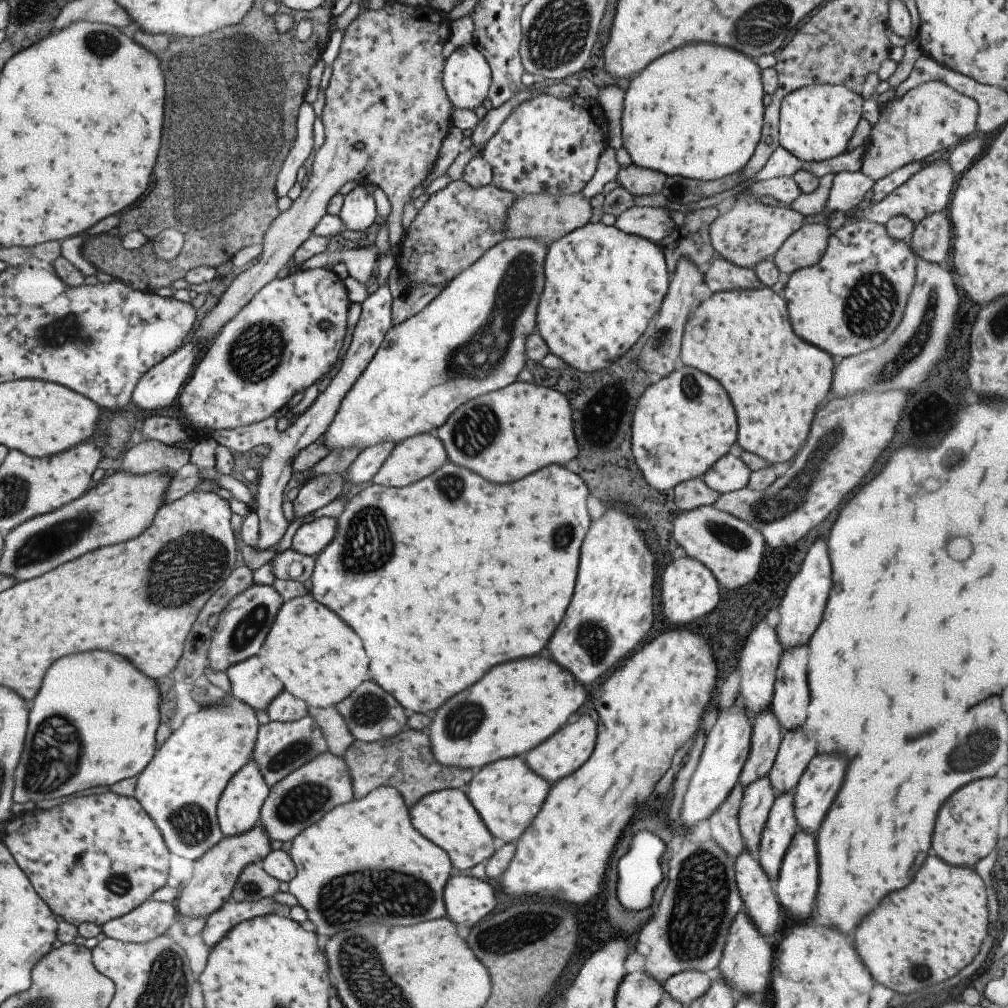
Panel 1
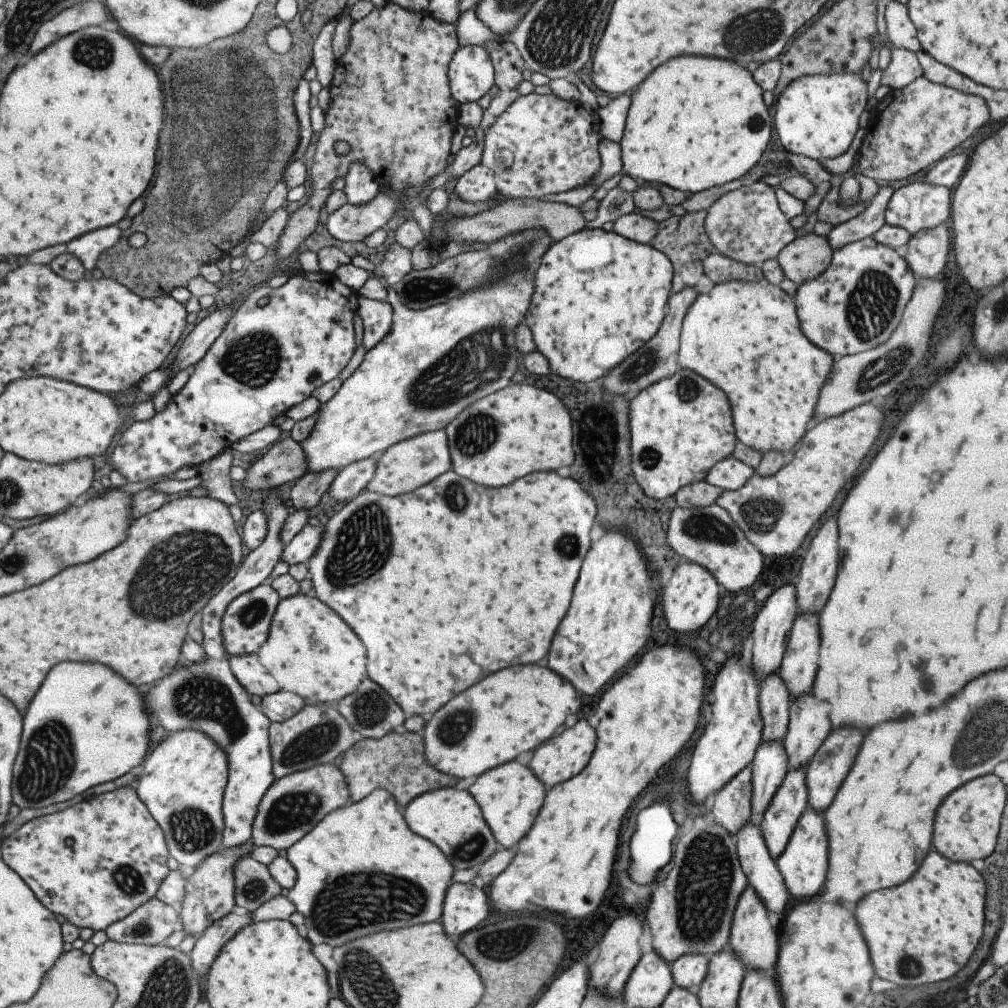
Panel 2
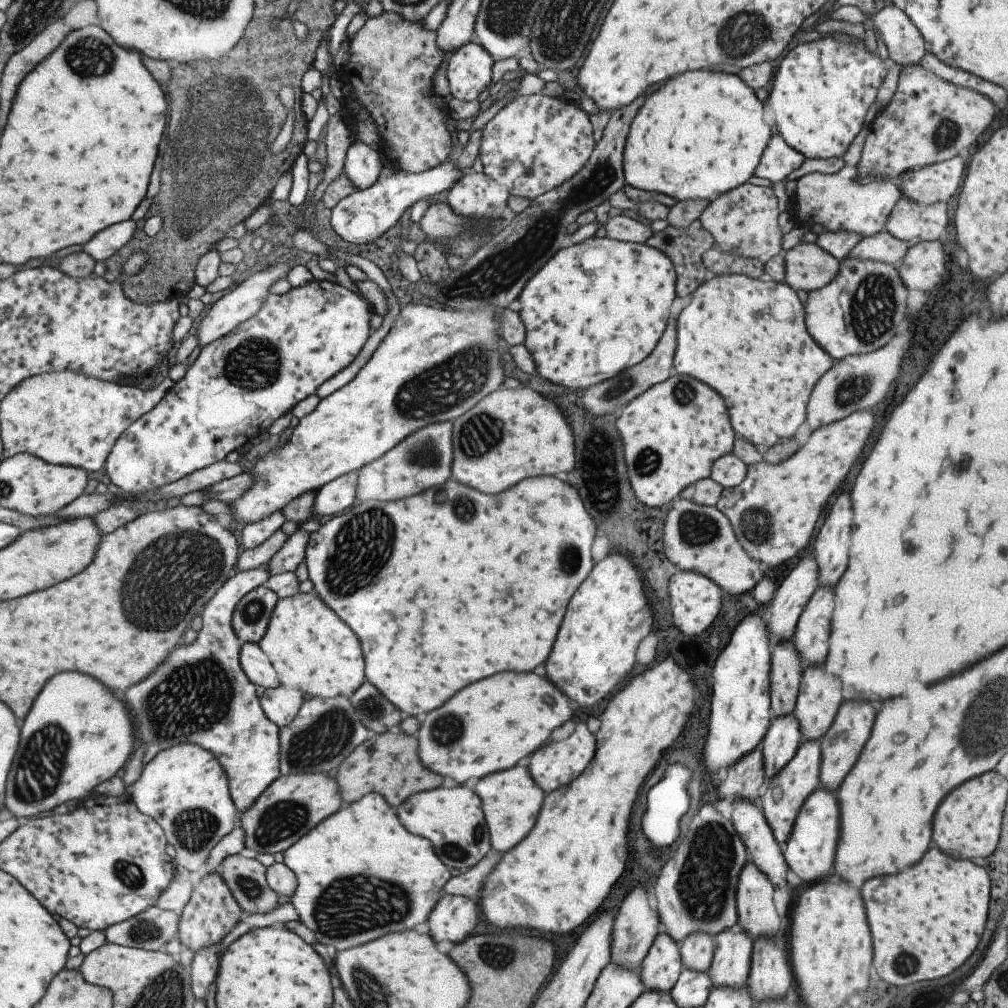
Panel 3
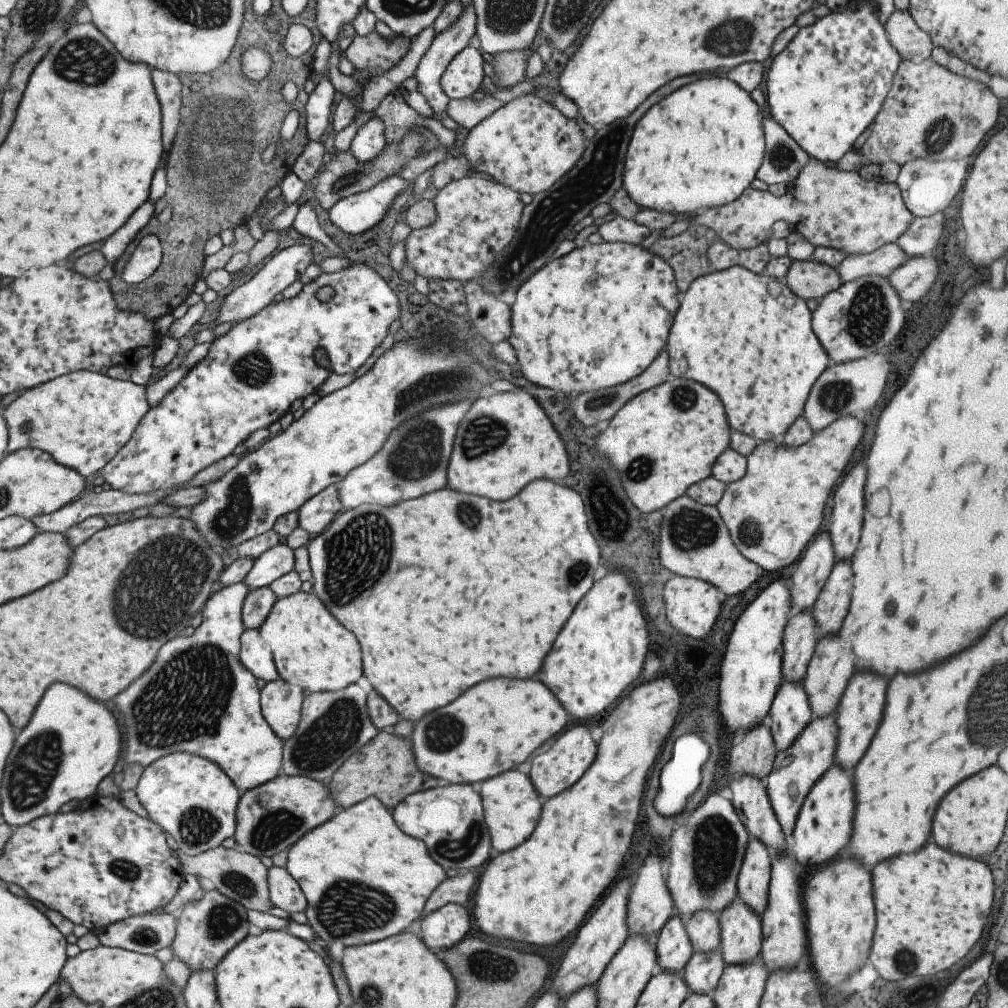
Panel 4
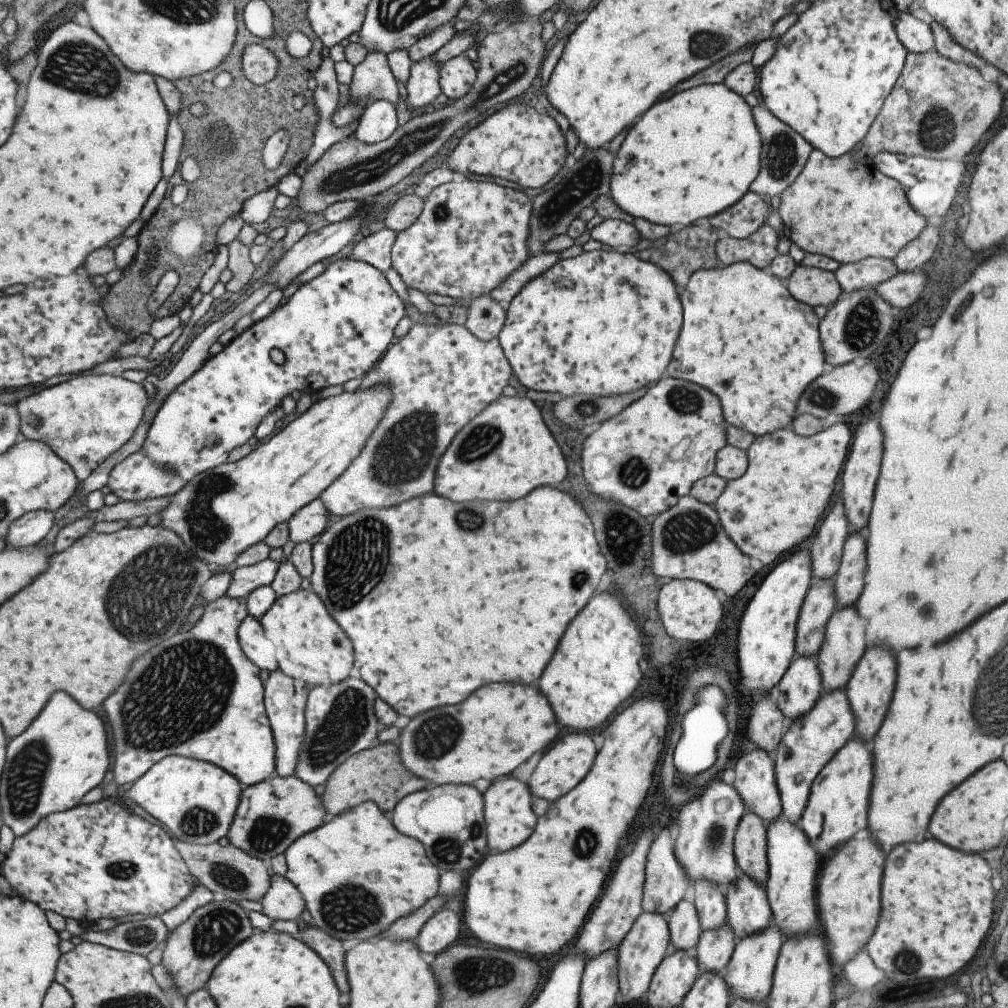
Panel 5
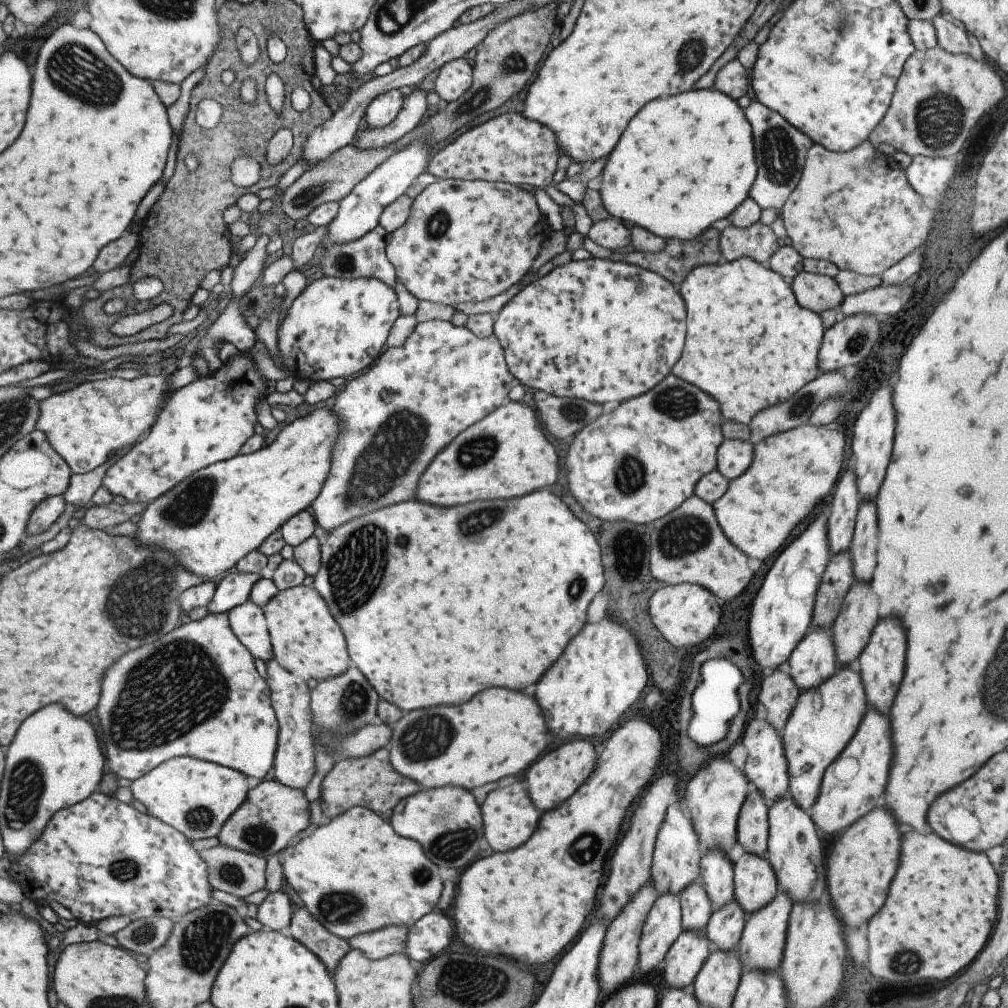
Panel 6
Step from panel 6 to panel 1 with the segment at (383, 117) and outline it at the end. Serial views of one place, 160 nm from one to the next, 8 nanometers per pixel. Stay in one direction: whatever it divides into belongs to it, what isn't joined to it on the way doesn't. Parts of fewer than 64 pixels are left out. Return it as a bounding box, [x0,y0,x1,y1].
[336,185,377,232]

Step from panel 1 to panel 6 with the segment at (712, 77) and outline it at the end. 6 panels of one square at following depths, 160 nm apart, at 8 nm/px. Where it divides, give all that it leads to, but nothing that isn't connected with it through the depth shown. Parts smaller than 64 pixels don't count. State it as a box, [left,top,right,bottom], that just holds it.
[598,86,757,240]

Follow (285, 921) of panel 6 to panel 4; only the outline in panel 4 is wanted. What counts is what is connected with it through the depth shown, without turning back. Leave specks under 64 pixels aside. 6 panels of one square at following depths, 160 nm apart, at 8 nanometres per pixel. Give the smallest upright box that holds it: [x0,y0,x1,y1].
[266,865,306,916]

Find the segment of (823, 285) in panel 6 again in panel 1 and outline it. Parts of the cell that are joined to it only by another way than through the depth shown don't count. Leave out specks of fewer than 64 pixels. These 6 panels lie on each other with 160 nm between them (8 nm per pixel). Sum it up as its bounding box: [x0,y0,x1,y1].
[771,223,831,274]

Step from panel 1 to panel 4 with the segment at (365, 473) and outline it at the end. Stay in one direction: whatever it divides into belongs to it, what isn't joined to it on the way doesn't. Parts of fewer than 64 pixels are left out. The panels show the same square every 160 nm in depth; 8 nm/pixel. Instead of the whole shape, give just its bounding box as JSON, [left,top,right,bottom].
[297,485,342,535]

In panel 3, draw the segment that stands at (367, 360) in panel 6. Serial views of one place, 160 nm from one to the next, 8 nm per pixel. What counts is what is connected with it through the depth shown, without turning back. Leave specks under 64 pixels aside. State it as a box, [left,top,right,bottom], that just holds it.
[104,279,373,493]

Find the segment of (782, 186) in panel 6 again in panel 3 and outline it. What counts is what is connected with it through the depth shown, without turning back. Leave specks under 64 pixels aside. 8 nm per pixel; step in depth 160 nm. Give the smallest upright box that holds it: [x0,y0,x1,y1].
[754,136,804,182]

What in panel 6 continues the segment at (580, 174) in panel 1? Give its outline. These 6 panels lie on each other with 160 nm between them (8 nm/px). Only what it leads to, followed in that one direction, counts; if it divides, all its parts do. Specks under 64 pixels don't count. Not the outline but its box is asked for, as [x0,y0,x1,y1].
[426,112,558,189]

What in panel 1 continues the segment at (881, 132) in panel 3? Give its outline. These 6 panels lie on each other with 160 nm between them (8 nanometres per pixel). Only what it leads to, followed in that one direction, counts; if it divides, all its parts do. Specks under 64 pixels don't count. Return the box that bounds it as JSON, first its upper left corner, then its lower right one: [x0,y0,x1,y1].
[859,81,978,182]

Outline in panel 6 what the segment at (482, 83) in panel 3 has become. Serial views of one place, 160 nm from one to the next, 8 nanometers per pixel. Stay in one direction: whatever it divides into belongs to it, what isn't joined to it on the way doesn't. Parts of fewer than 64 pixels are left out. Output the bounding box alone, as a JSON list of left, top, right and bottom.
[433,57,472,102]

